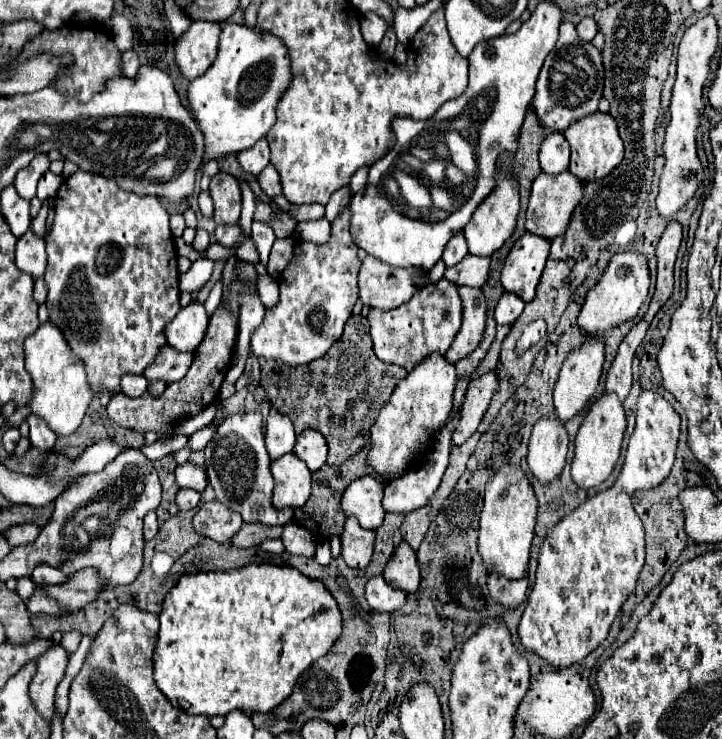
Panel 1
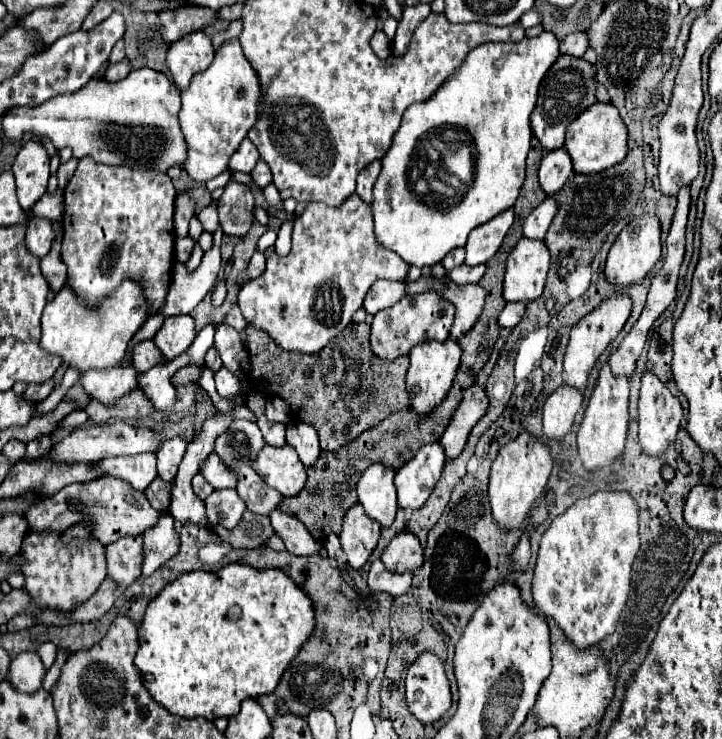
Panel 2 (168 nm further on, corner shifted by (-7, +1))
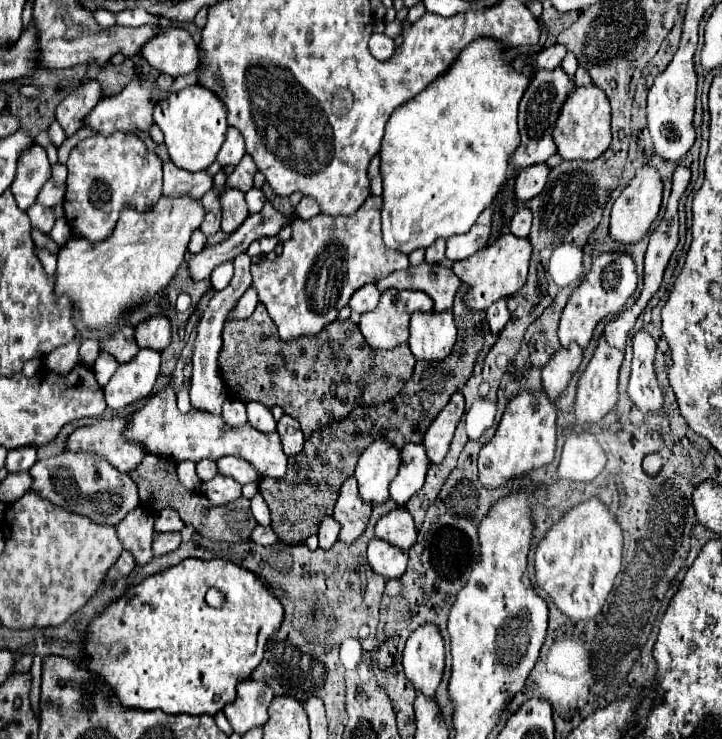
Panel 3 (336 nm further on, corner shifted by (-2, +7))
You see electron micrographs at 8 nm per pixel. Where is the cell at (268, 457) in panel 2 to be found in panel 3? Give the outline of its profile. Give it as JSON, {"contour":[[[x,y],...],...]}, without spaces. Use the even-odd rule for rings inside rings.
{"contour":[[[162,388],[156,392],[140,410],[134,410],[126,416],[126,428],[122,436],[128,442],[142,444],[148,454],[158,454],[162,458],[174,460],[192,460],[198,462],[202,458],[216,460],[218,456],[238,456],[250,462],[256,472],[264,478],[284,478],[288,470],[288,458],[282,450],[282,442],[278,432],[264,434],[244,424],[242,428],[226,428],[222,424],[222,416],[214,416],[200,410],[190,410],[188,414],[180,414],[176,408],[176,394],[172,388]]]}

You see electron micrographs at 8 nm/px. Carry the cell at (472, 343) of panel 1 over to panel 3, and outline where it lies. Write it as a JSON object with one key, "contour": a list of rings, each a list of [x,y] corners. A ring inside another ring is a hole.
{"contour":[[[420,264],[410,266],[406,272],[396,272],[386,280],[376,282],[376,286],[384,292],[388,288],[398,290],[422,290],[434,300],[434,312],[452,310],[454,298],[460,288],[460,278],[442,264]]]}

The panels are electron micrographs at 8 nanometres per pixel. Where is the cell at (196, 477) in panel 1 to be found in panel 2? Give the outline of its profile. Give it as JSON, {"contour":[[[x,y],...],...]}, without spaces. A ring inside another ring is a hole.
{"contour":[[[211,454],[201,468],[201,474],[213,488],[235,488],[235,472],[221,462],[217,454]]]}

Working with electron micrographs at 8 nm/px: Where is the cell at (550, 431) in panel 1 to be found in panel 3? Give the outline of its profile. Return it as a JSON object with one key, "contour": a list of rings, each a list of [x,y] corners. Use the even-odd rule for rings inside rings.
{"contour":[[[560,348],[554,358],[544,366],[542,370],[542,390],[546,396],[556,404],[558,398],[568,388],[574,372],[578,370],[582,362],[582,350],[580,348]]]}

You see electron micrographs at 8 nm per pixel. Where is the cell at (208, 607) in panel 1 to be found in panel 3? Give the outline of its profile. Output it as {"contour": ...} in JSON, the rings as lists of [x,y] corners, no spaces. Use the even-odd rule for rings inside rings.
{"contour":[[[188,558],[182,560],[178,566],[168,568],[160,574],[148,576],[142,584],[136,584],[134,588],[130,588],[130,592],[126,592],[122,598],[118,598],[114,604],[110,604],[110,608],[106,608],[106,612],[102,616],[98,616],[98,620],[94,620],[94,624],[90,626],[90,638],[86,640],[86,654],[92,658],[90,668],[114,690],[114,694],[120,698],[122,706],[134,706],[140,710],[164,710],[168,714],[216,714],[220,710],[224,710],[226,704],[234,702],[236,698],[236,686],[244,680],[250,678],[250,674],[260,666],[268,640],[274,632],[278,632],[278,628],[282,626],[282,618],[284,618],[284,608],[280,604],[280,600],[274,600],[274,596],[270,594],[270,588],[250,570],[236,566],[234,562],[228,560],[198,560],[198,558]],[[208,588],[218,588],[220,592],[224,592],[226,602],[220,610],[208,606],[208,602],[204,600],[206,590]]]}

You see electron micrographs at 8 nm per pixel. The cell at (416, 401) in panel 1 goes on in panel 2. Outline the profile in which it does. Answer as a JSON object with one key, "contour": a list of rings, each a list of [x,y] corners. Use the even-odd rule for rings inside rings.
{"contour":[[[447,338],[443,342],[421,342],[419,346],[411,348],[411,364],[407,370],[407,392],[411,398],[411,410],[415,414],[429,414],[435,406],[441,404],[441,400],[447,396],[451,382],[455,378],[455,372],[459,368],[459,358],[461,358],[461,348],[453,338]]]}

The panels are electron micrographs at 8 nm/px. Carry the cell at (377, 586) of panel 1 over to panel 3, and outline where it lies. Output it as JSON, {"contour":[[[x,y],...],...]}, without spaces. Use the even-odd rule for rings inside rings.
{"contour":[[[374,538],[368,544],[368,564],[376,574],[380,574],[386,580],[400,578],[406,570],[406,562],[408,556],[402,550],[386,544],[384,540]]]}

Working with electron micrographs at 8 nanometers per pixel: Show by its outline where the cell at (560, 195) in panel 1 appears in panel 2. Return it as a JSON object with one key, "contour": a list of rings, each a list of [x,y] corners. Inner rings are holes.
{"contour":[[[549,196],[545,198],[523,222],[523,236],[525,238],[535,238],[535,240],[543,240],[545,234],[547,234],[547,228],[553,220],[557,212],[557,204],[555,204],[555,198]]]}

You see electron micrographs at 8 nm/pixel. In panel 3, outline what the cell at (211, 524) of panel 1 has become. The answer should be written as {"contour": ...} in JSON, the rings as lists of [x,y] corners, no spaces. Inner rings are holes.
{"contour":[[[218,474],[216,478],[204,482],[202,488],[200,488],[200,492],[210,500],[212,506],[222,506],[222,504],[238,500],[242,496],[240,494],[242,486],[238,482],[234,482],[234,480]]]}

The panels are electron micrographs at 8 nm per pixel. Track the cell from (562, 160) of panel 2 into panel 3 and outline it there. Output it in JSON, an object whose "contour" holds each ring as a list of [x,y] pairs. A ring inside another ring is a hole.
{"contour":[[[546,162],[522,168],[516,178],[516,192],[514,192],[516,200],[526,202],[526,200],[532,200],[534,196],[538,196],[546,186],[548,176],[550,176],[550,166]]]}

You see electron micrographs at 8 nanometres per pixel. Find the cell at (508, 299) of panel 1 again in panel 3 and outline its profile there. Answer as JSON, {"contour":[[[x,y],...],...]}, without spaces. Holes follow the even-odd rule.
{"contour":[[[506,298],[494,302],[494,306],[488,308],[488,322],[490,322],[492,334],[498,334],[506,326],[508,318],[510,318],[510,312],[508,312],[508,306],[506,306]]]}

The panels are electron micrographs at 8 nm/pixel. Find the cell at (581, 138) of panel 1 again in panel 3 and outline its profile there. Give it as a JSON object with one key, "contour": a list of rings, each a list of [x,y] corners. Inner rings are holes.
{"contour":[[[578,86],[574,90],[574,96],[570,96],[570,102],[562,106],[558,124],[554,128],[554,142],[558,146],[558,154],[564,160],[596,160],[598,156],[602,156],[612,142],[610,118],[610,102],[606,100],[606,94],[596,86]]]}

